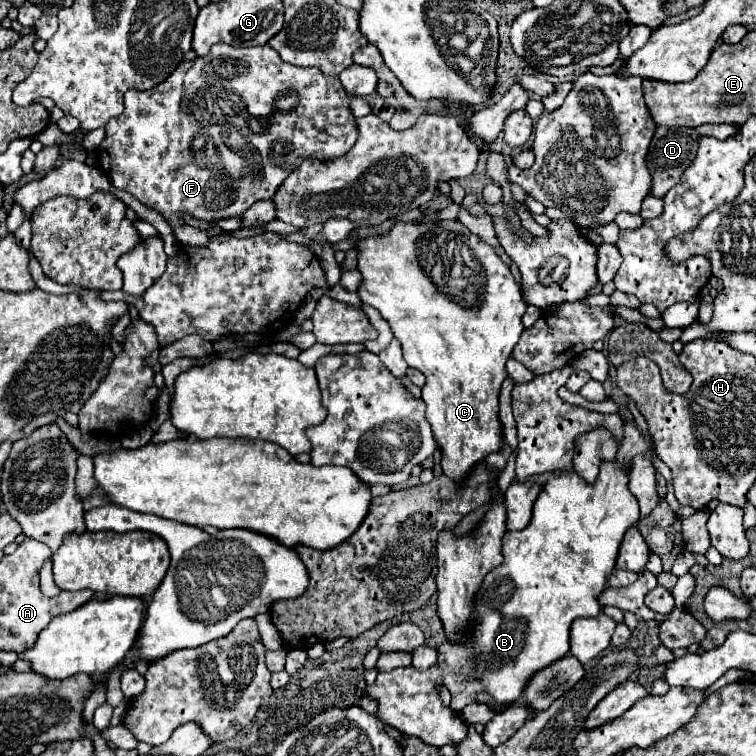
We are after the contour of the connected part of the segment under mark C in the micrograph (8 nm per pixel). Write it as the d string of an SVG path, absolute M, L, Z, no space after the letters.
M458 219L456 221L438 221L438 223L396 221L394 227L386 233L358 239L354 243L354 249L358 251L358 271L362 275L362 283L358 287L358 297L366 305L372 305L374 309L378 309L378 313L390 323L394 337L402 343L406 363L426 375L426 385L422 387L422 401L426 403L426 419L432 425L434 439L436 439L438 447L442 449L442 469L446 475L450 475L450 479L462 479L462 475L466 471L470 471L470 467L474 467L474 463L482 461L486 455L500 449L502 425L498 419L498 393L500 393L502 381L506 379L506 361L524 331L522 315L526 313L526 303L522 299L522 293L520 293L510 269L500 261L500 257L494 253L494 249L490 245L486 245L478 235L470 233Z

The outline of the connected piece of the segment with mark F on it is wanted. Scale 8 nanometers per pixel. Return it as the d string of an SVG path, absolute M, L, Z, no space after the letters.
M218 43L210 49L206 57L196 57L194 61L182 61L174 73L158 83L156 87L148 91L128 91L124 95L124 113L116 119L110 119L106 125L106 137L102 145L96 149L96 159L102 165L102 171L110 177L112 185L124 191L130 191L142 205L148 209L158 211L170 225L186 225L184 215L192 215L194 219L216 223L222 219L230 219L236 215L242 215L250 205L262 199L272 199L276 189L284 183L284 179L308 157L316 157L320 161L334 159L338 155L344 155L352 149L352 145L358 139L358 125L356 117L350 109L350 95L344 91L338 77L324 75L316 67L296 67L278 57L278 53L270 45L258 45L258 47L230 47L224 43Z

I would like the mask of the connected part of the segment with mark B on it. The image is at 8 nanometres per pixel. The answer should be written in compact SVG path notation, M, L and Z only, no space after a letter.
M604 461L598 479L592 485L576 473L548 479L534 503L530 525L524 531L508 531L502 539L504 561L484 577L484 583L474 597L474 625L466 631L470 635L464 635L462 641L446 639L436 649L442 681L452 693L452 711L462 711L468 703L476 703L476 697L482 691L498 705L514 703L522 697L534 673L570 653L570 625L578 617L596 617L602 611L598 595L606 589L606 577L614 569L626 529L632 527L638 517L638 501L628 491L628 471L620 469L614 461Z

